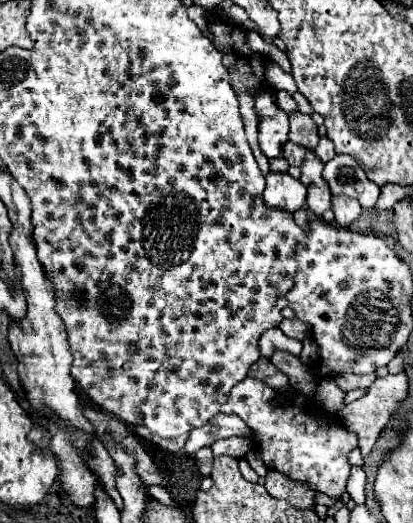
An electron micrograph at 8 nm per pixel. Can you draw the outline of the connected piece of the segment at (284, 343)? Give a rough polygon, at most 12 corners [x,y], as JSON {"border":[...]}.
{"border":[[279,328],[259,338],[261,358],[271,358],[277,350],[299,356],[303,344],[287,338]]}

